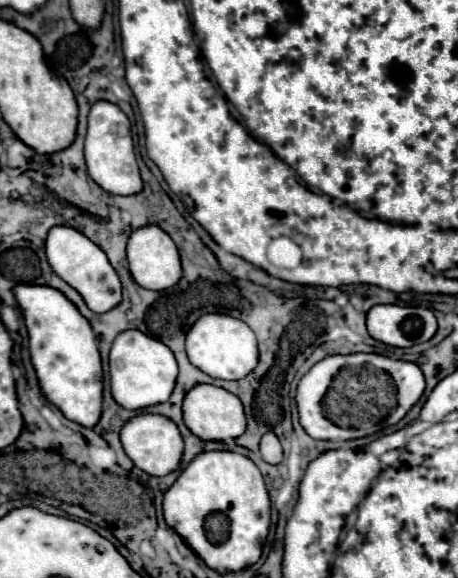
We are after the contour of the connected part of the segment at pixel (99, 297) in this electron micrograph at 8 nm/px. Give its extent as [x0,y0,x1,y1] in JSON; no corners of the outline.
[45,226,123,314]

